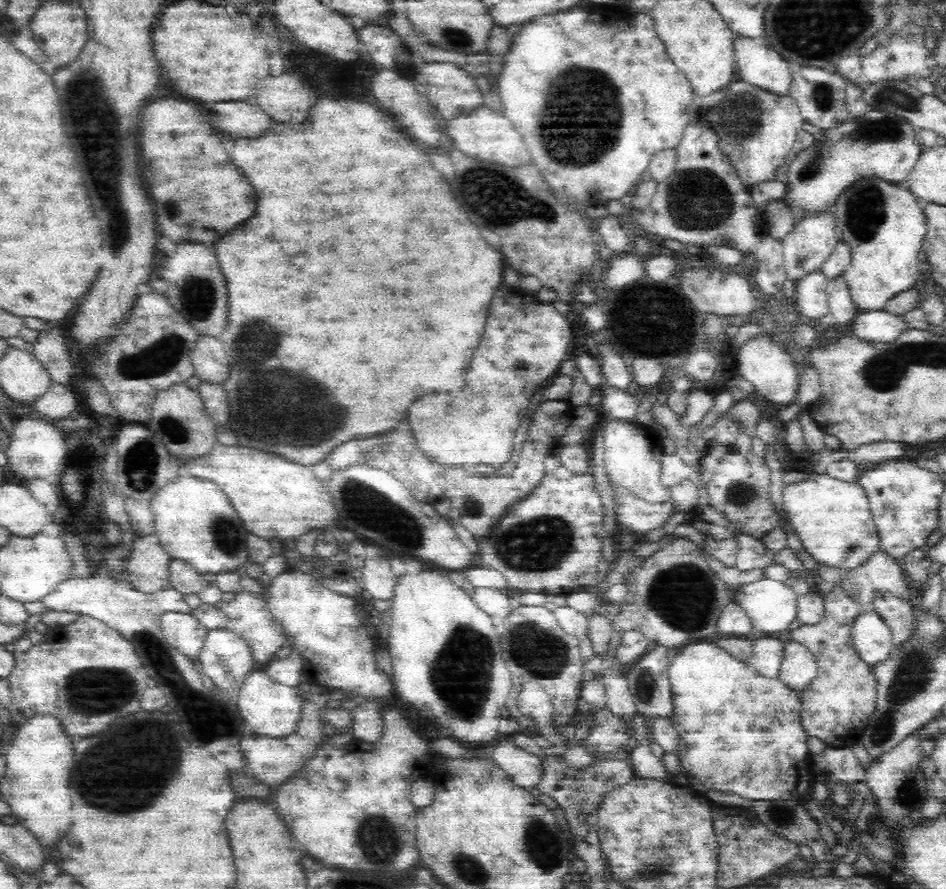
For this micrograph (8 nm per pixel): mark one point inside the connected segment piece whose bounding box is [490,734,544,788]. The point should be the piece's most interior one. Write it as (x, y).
(525, 768)

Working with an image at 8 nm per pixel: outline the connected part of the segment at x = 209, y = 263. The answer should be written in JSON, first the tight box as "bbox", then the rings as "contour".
{"bbox":[160,240,226,337],"contour":[[[180,240],[176,242],[174,252],[160,260],[160,279],[166,284],[164,297],[186,318],[188,326],[196,334],[216,337],[222,332],[224,314],[226,314],[226,288],[224,276],[218,268],[218,262],[212,250],[206,244]]]}

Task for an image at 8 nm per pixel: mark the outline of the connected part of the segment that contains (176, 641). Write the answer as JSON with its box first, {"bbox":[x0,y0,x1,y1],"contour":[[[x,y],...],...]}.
{"bbox":[161,611,209,660],"contour":[[[191,611],[165,612],[161,625],[167,641],[190,660],[200,658],[209,628],[200,622]]]}

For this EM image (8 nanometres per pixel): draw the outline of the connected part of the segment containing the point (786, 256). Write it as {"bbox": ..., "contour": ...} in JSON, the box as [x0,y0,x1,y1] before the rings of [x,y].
{"bbox":[781,215,838,281],"contour":[[[822,215],[804,219],[796,224],[791,232],[788,232],[781,241],[783,246],[784,272],[787,279],[797,281],[804,278],[809,272],[818,270],[834,252],[838,241],[834,235],[833,215]]]}

